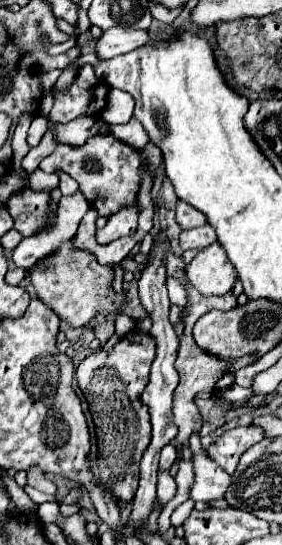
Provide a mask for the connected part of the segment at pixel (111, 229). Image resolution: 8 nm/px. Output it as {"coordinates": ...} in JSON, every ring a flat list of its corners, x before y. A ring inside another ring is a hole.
{"coordinates":[[128,206,128,208,122,208,120,212,112,214,108,218,108,224,96,232,98,244,108,244,122,236,134,236,134,232,138,228,138,216,140,216,140,210,136,206]]}

